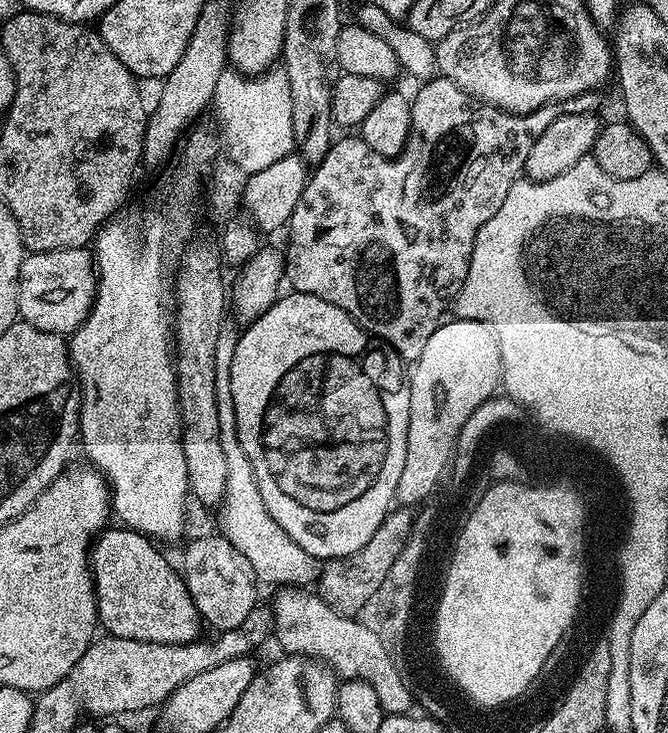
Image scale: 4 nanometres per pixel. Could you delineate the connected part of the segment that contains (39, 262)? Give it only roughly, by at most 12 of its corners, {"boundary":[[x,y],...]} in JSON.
{"boundary":[[88,248],[25,255],[19,319],[62,337],[96,298]]}

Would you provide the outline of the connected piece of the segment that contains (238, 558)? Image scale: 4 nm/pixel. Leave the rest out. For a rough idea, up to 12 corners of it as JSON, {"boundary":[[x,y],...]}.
{"boundary":[[223,534],[184,552],[201,621],[234,630],[256,609],[254,566]]}

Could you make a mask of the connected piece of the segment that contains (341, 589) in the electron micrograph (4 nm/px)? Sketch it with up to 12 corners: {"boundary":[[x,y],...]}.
{"boundary":[[391,509],[362,550],[325,561],[318,595],[355,617],[394,569],[414,519]]}

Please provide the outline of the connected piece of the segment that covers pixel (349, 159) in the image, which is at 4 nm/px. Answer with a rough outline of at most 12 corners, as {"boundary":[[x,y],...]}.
{"boundary":[[433,78],[398,156],[344,136],[286,284],[415,362],[560,116]]}

